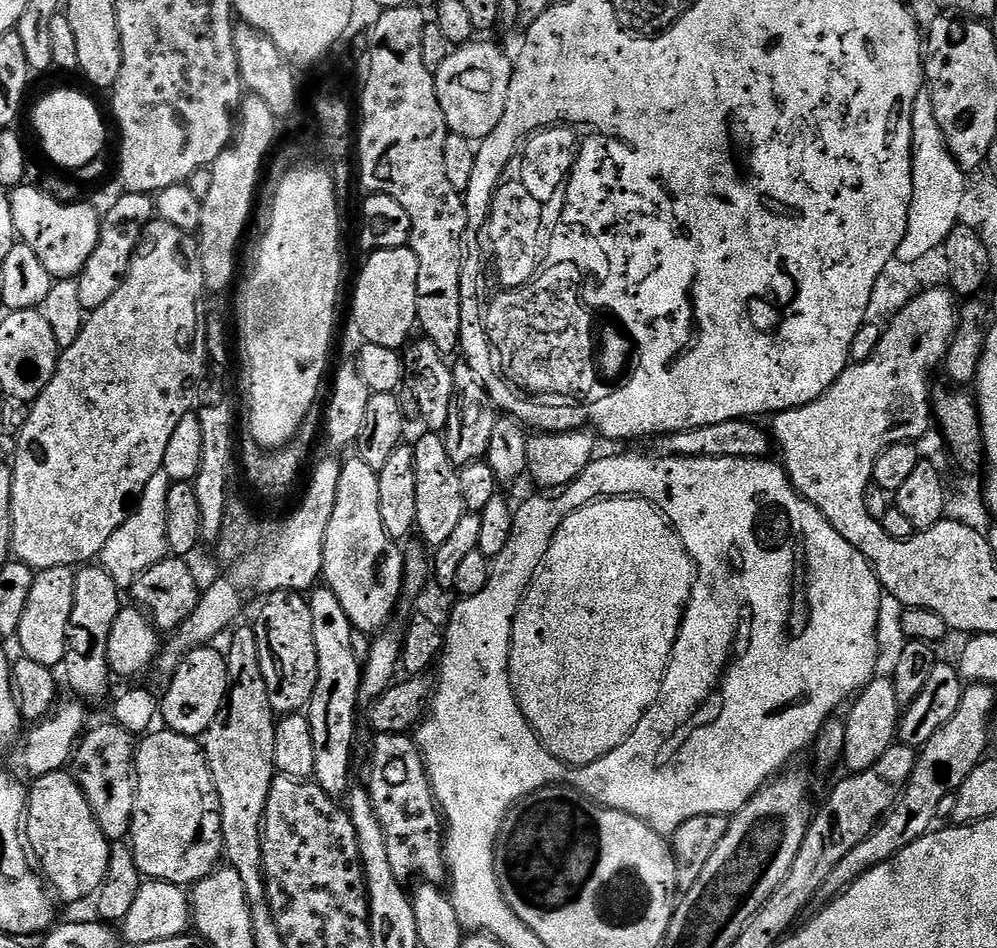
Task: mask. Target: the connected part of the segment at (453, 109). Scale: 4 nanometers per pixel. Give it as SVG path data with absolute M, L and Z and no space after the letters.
M471 40L456 49L449 51L442 66L435 69L435 93L438 94L438 106L442 106L442 114L448 123L449 133L460 135L462 138L479 142L485 140L498 126L502 118L502 110L506 110L506 96L509 94L510 78L512 77L513 59L496 44L492 42L478 42Z

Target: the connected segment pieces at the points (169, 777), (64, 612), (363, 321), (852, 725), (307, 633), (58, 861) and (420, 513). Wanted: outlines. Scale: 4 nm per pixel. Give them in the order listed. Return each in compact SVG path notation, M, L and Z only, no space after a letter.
M156 730L139 741L134 761L136 797L128 831L132 857L141 877L191 886L206 878L221 863L224 850L218 790L199 739L177 732Z
M71 567L42 568L36 572L30 586L30 598L26 598L26 610L22 610L22 622L15 639L20 640L23 659L33 660L42 666L55 669L63 665L64 651L68 648L68 623L74 610L74 582L76 572Z
M411 246L394 250L378 250L367 253L364 265L360 268L360 277L356 280L356 289L352 292L352 320L360 331L360 340L374 346L386 346L403 349L413 335L416 323L416 303L418 302L418 258Z
M877 675L856 693L847 713L843 767L848 767L849 773L870 770L870 766L874 766L874 762L878 762L878 758L882 758L882 754L886 754L886 750L890 750L898 740L902 705L898 702L891 679L887 675Z
M270 592L263 597L264 605L256 612L256 621L254 627L256 630L256 641L258 642L258 662L262 670L262 678L266 682L268 691L268 701L272 707L273 713L276 714L300 714L307 709L308 704L312 701L314 686L318 682L318 650L314 646L314 618L310 618L310 606L307 599L299 592Z
M68 770L37 776L31 783L26 792L26 844L43 879L64 900L95 897L108 873L112 844L102 834L84 791Z
M424 434L417 444L416 453L416 482L420 493L416 498L416 528L420 536L431 546L439 546L446 542L450 530L454 530L456 523L466 514L462 494L457 492L458 468L447 456L443 439L436 434Z

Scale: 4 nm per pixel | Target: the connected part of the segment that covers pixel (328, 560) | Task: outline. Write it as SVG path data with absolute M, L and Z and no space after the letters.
M353 455L352 458L353 460L348 461L345 459L340 466L338 498L334 502L334 514L330 514L330 522L326 526L322 576L338 602L342 602L342 610L346 610L353 629L365 634L376 634L387 625L384 623L391 618L396 603L402 600L405 553L402 548L400 552L396 545L399 543L394 542L393 537L388 536L382 526L382 514L378 514L377 471L367 465L360 455Z

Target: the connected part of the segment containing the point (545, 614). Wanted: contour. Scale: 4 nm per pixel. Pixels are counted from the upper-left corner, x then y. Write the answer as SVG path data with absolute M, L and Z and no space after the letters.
M614 496L611 498L601 498L592 500L591 503L581 508L575 508L573 512L564 519L558 526L558 530L554 534L554 538L550 542L550 550L546 550L546 554L542 558L539 568L532 573L532 580L528 583L527 590L524 591L524 597L520 599L520 609L516 612L516 616L512 619L512 649L510 650L510 658L508 659L508 673L510 674L510 682L512 689L516 695L518 706L522 710L522 714L528 720L528 724L536 731L536 737L543 744L545 750L554 758L563 761L569 766L579 766L581 764L589 764L598 758L605 756L619 746L619 744L630 735L638 726L638 722L648 712L648 707L656 703L660 698L660 687L664 681L664 671L668 668L668 659L672 657L672 647L676 641L676 635L680 629L680 623L684 617L684 607L688 604L688 599L692 593L692 584L696 581L696 564L690 558L690 554L684 549L682 538L674 531L668 519L661 514L657 505L651 504L648 500L641 500L634 496Z

